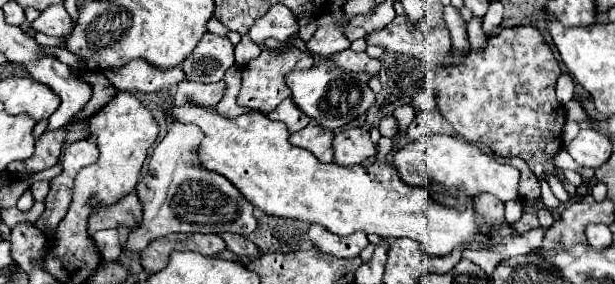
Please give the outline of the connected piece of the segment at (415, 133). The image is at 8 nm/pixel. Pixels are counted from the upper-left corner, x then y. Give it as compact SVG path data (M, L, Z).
M417 111L413 123L407 129L407 137L411 141L419 139L421 135L435 135L435 133L447 133L447 135L455 135L453 127L439 115L439 111Z

